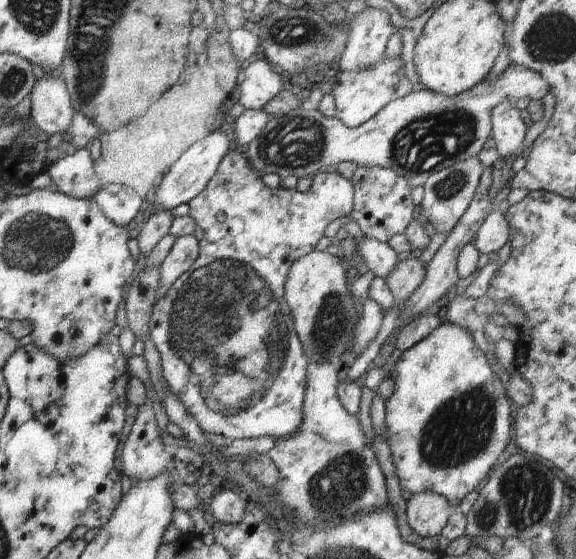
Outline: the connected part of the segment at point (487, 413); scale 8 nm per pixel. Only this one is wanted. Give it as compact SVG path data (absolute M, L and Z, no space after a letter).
M449 321L405 350L389 378L394 380L394 391L385 399L384 437L390 444L400 488L412 495L421 492L441 494L457 510L466 494L474 491L490 474L496 460L510 444L514 422L505 378L492 370L470 332Z

